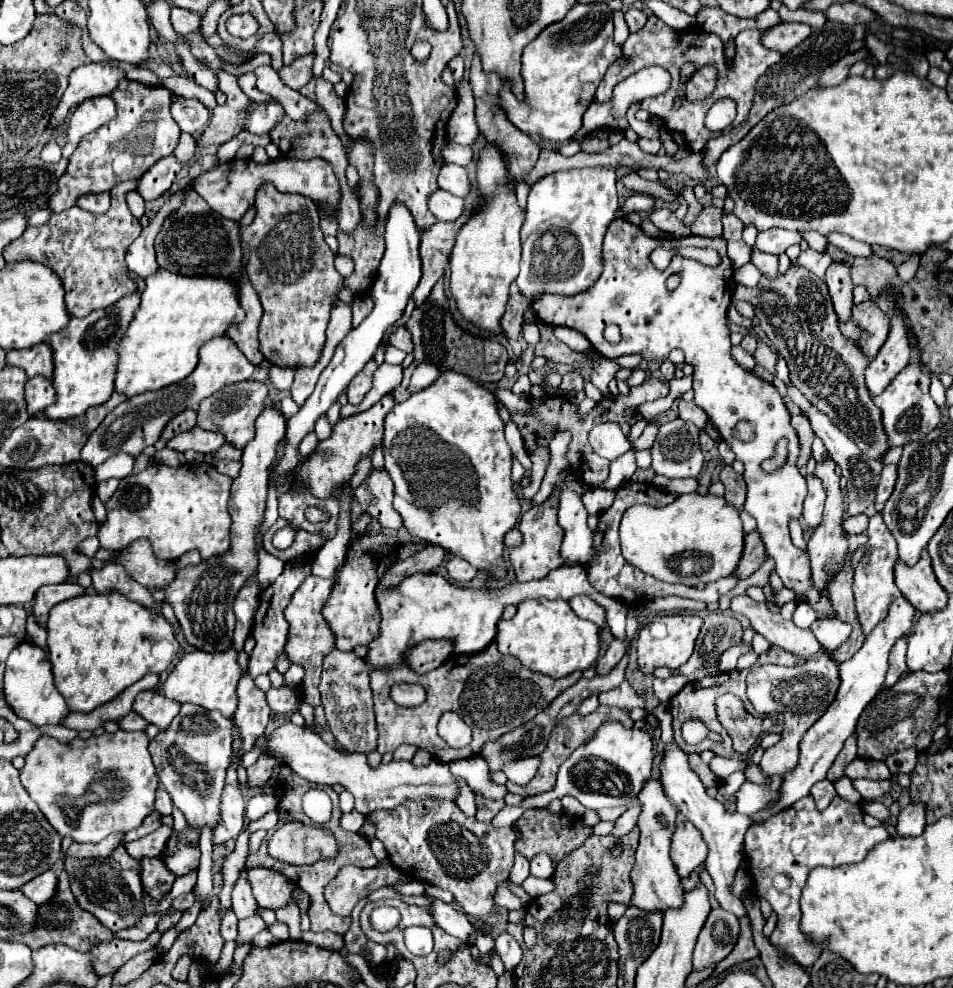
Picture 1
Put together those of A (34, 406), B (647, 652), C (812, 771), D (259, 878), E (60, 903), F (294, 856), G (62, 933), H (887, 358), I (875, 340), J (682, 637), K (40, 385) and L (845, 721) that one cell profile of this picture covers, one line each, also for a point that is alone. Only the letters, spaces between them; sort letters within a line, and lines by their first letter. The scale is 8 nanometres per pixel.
A K
B J
C L
D
E G
F
H
I

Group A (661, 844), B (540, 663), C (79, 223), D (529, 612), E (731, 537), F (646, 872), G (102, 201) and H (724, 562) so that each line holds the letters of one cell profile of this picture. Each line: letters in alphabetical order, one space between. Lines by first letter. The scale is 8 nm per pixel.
A F
B D
C
E H
G

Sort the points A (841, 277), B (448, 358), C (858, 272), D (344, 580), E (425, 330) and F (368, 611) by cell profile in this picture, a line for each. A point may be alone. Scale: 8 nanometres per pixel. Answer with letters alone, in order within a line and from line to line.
A
B E
C
D F

